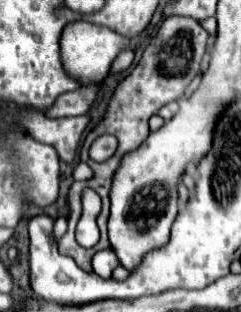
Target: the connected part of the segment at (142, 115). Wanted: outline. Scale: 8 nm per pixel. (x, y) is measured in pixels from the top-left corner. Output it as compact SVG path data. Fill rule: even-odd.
M169 16L163 20L159 32L155 34L155 38L149 42L149 46L145 48L139 64L133 68L133 72L129 76L125 76L119 86L115 88L109 104L107 104L107 112L103 114L103 118L99 120L99 124L87 132L85 140L83 140L83 146L79 150L79 160L87 162L93 170L93 178L91 180L83 180L83 182L73 182L71 188L69 188L69 194L67 194L67 202L69 202L69 216L67 216L67 232L63 234L63 238L59 238L59 252L63 256L71 256L77 266L85 272L93 272L91 268L91 258L97 250L103 250L103 248L109 248L109 240L107 240L107 216L110 213L110 198L109 188L111 188L111 178L115 174L115 166L119 166L119 160L123 154L135 150L141 146L141 142L147 138L149 134L149 118L161 108L165 106L167 102L171 100L177 100L185 88L191 84L191 80L199 74L201 70L201 60L205 56L205 46L207 46L207 30L193 18L179 18L179 16ZM103 132L107 134L113 134L117 140L119 140L119 146L115 150L115 154L107 160L107 162L93 162L87 154L91 142L101 136ZM91 186L103 200L103 208L97 216L97 226L101 230L101 242L97 242L93 248L83 248L77 244L75 240L75 224L77 220L81 218L81 190Z

